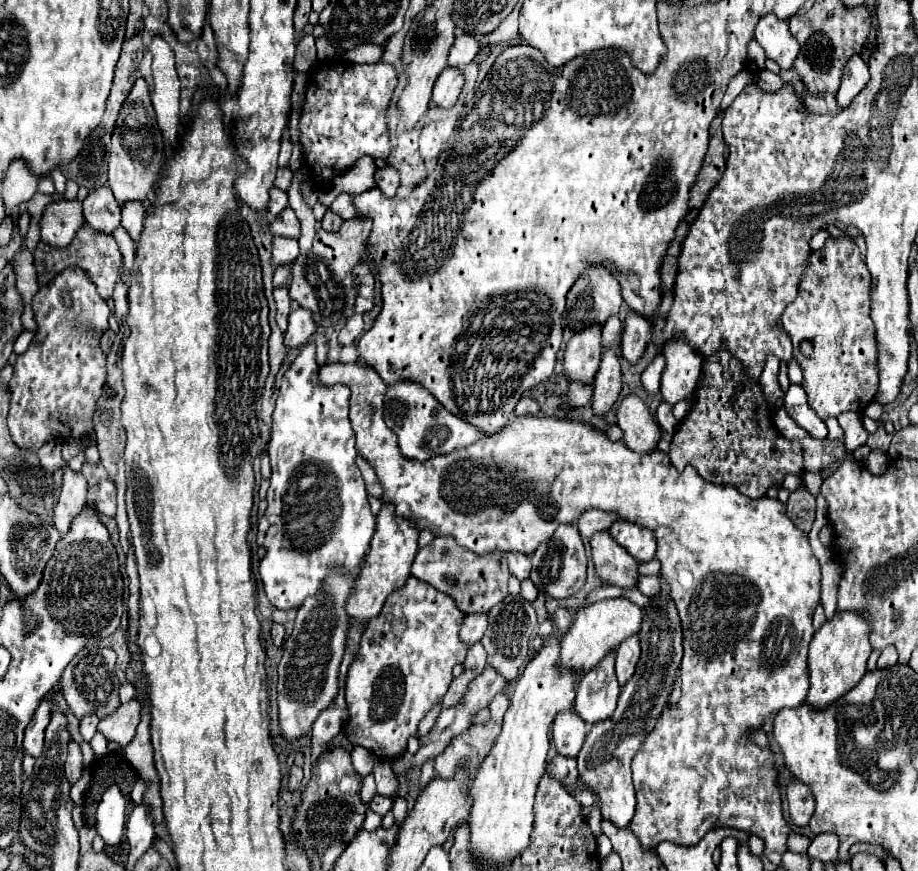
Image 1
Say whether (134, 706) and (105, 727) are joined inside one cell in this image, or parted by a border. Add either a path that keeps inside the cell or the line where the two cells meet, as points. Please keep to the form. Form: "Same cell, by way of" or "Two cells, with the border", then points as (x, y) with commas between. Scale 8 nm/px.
Same cell, by way of (119, 716)

